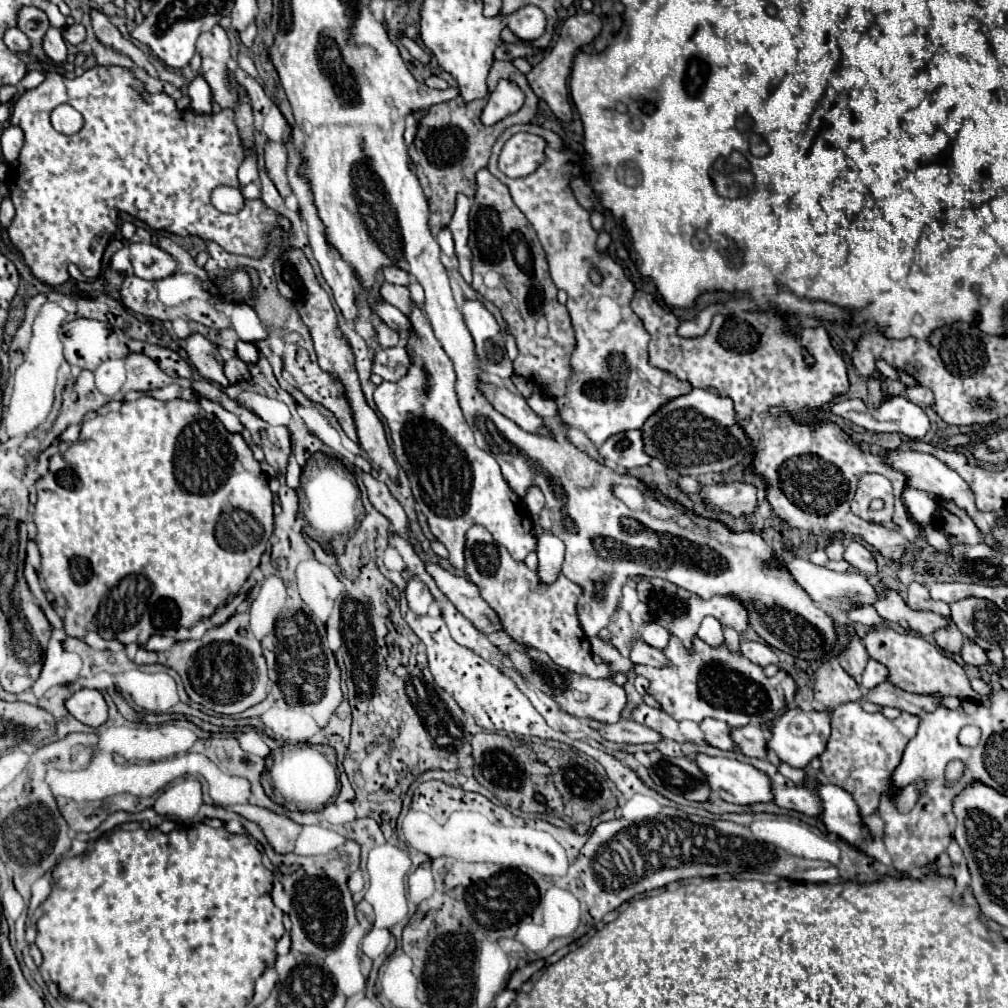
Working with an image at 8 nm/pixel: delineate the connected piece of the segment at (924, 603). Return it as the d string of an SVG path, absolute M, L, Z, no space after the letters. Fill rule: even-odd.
M913 582L909 588L909 598L907 598L907 606L913 608L913 610L929 610L929 612L935 612L935 614L941 614L941 616L949 616L949 606L945 602L935 602L931 596L929 596L929 590L917 582Z

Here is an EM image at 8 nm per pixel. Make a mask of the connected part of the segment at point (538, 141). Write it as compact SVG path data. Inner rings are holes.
M515 134L499 154L499 170L509 178L521 178L537 170L545 160L545 140L533 134Z

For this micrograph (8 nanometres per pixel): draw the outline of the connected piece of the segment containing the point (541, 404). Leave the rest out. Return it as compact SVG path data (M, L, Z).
M533 392L529 398L527 398L527 404L529 408L541 416L541 418L549 418L549 416L555 416L557 414L557 406L555 406L555 400L541 394L541 392Z

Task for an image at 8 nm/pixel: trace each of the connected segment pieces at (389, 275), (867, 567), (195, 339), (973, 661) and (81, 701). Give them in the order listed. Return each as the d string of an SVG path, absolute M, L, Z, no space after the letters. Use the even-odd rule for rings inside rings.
M389 266L389 268L383 268L383 276L389 284L399 284L399 286L409 286L411 284L411 278L407 272L395 268L395 266Z
M855 540L845 548L845 560L847 560L853 568L857 568L857 572L861 572L861 574L865 574L865 576L877 574L877 562L873 560L871 552L869 552L863 544L859 544L859 542L855 542Z
M191 334L185 342L183 342L183 348L187 350L193 366L197 368L197 372L211 380L211 382L217 382L221 384L223 388L229 386L229 380L223 372L223 358L219 354L219 348L213 346L205 336L201 334Z
M969 640L963 644L961 658L963 658L963 662L969 664L969 666L985 666L985 664L989 664L989 658L987 658L985 650L979 648L975 642L969 642Z
M83 688L83 690L75 692L65 702L65 706L79 722L83 722L91 728L97 728L97 726L105 724L105 720L107 720L107 704L99 690Z

